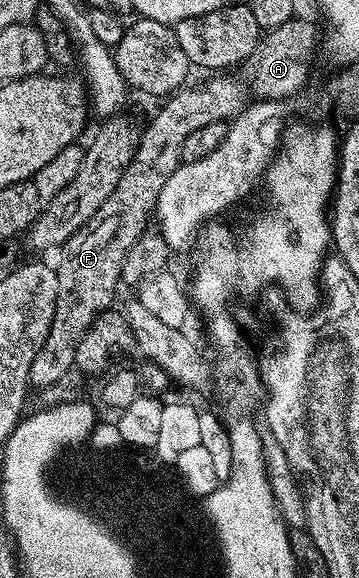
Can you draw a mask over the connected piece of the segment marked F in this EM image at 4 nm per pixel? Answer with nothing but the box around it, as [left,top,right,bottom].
[30,75,249,387]

